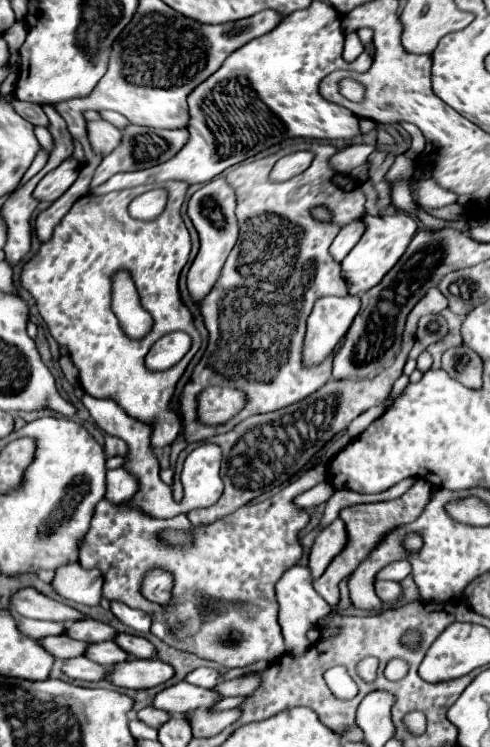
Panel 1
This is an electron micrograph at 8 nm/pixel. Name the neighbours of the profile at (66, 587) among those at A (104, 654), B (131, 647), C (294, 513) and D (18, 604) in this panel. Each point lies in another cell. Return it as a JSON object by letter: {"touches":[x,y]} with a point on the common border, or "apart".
{"A":"apart","B":"apart","C":{"touches":[98,570]},"D":{"touches":[69,603]}}

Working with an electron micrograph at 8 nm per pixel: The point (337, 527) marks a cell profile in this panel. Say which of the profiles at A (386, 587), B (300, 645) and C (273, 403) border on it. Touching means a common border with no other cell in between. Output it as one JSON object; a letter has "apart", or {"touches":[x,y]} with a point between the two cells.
{"A":"apart","B":{"touches":[310,573]},"C":"apart"}

